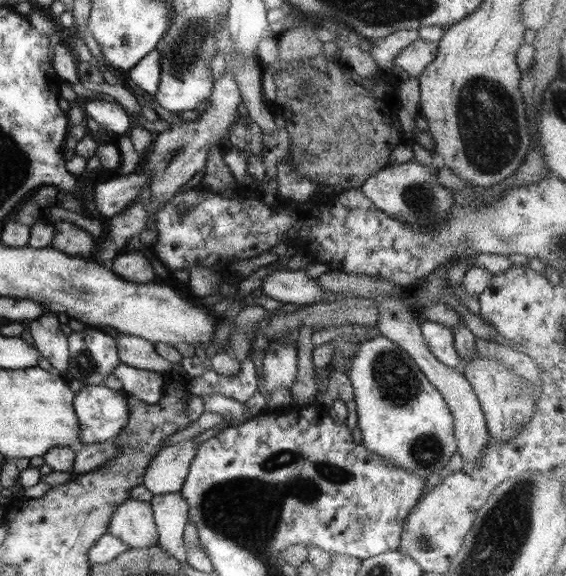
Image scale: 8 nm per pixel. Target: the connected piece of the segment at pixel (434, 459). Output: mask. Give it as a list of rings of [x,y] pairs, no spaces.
[[[383,335],[360,342],[357,354],[348,370],[348,377],[354,388],[356,424],[362,430],[362,444],[375,455],[399,469],[417,473],[419,477],[436,477],[449,463],[456,451],[454,418],[443,400],[442,394],[419,370],[415,361],[402,348]]]

